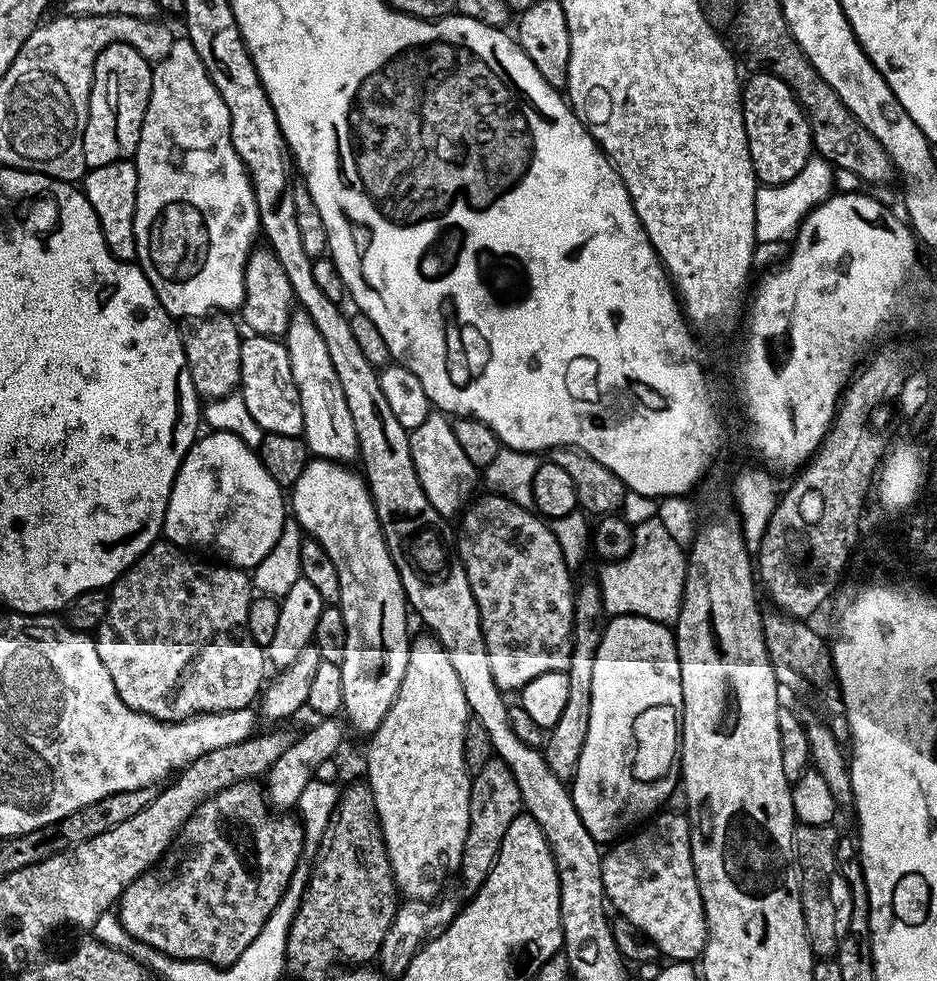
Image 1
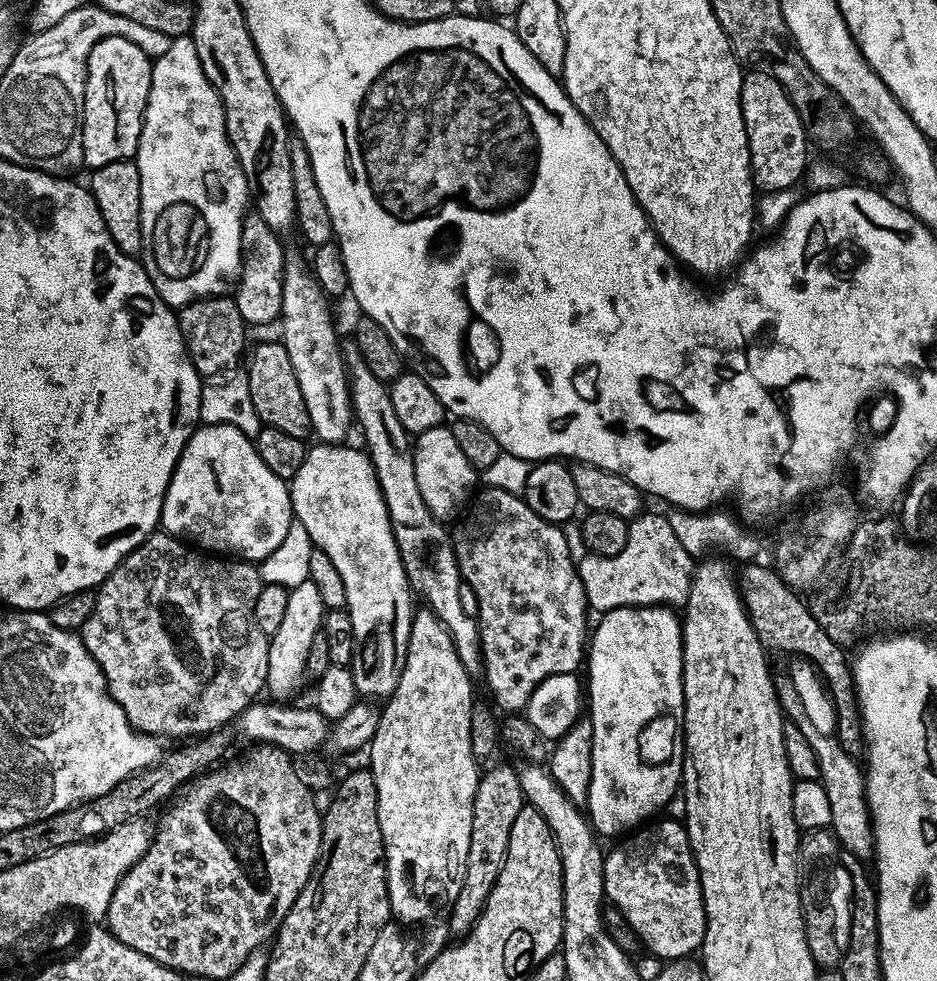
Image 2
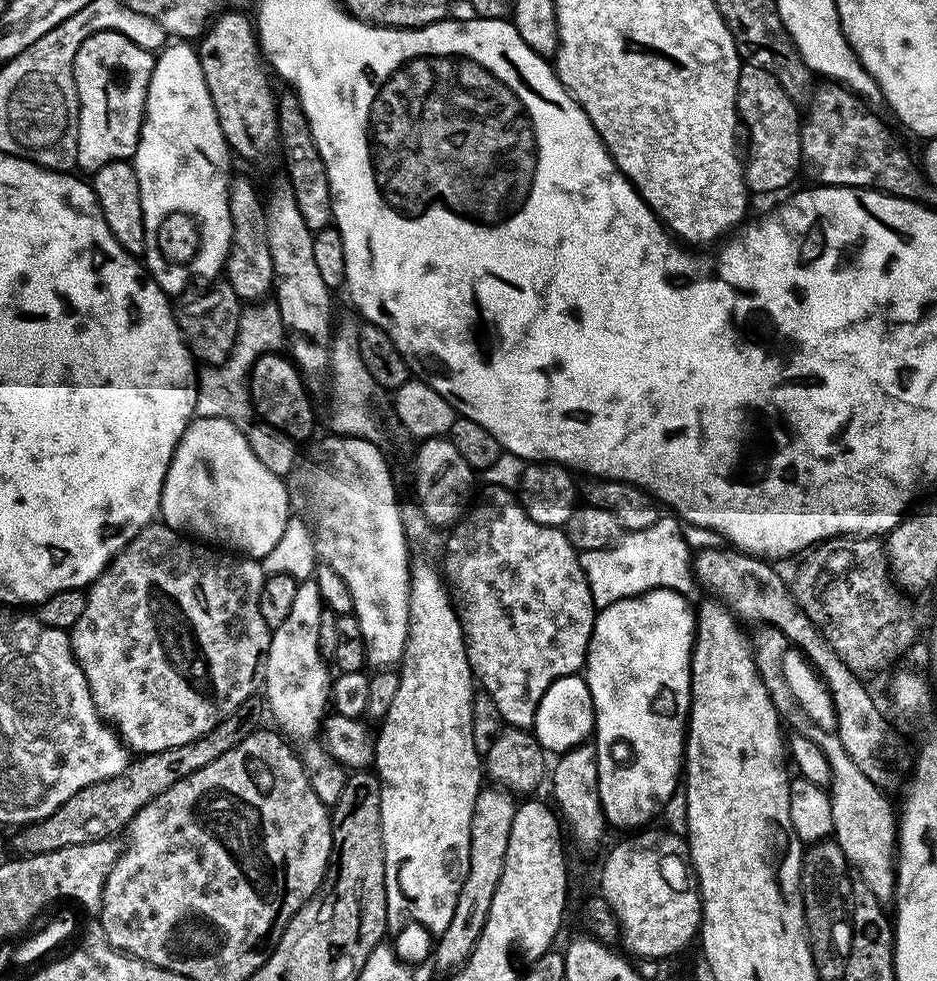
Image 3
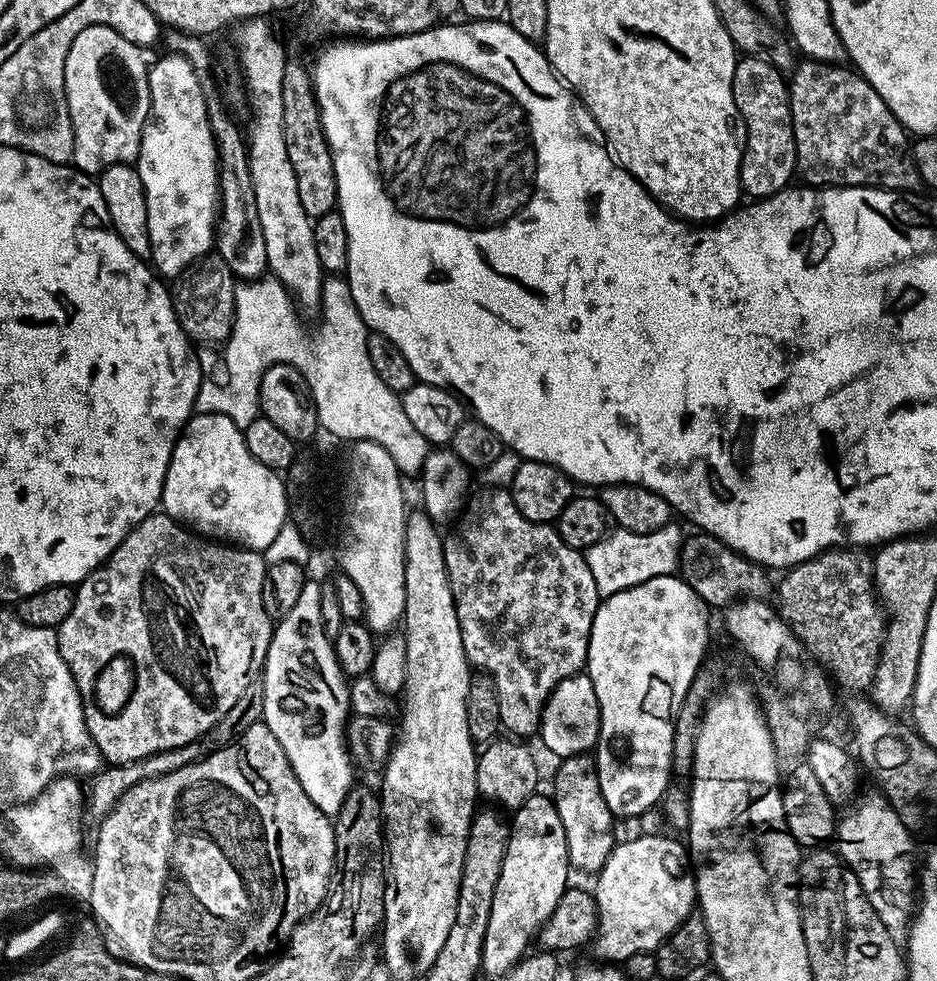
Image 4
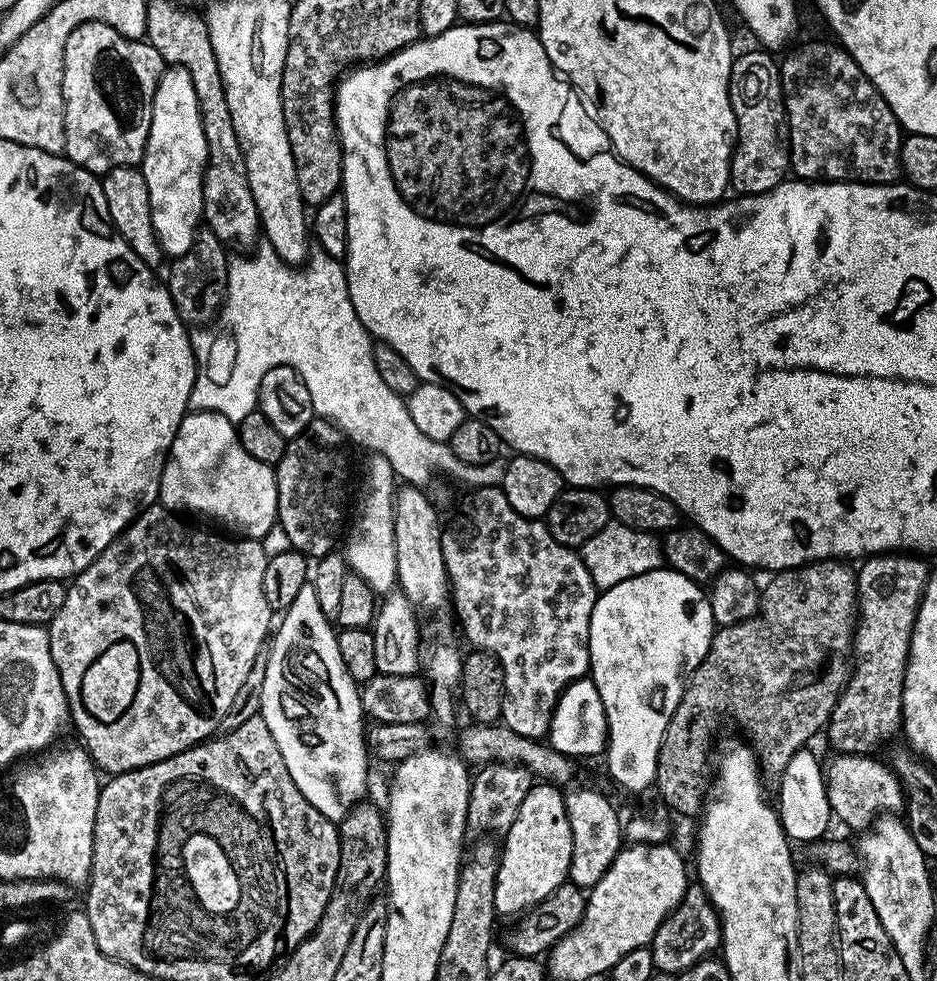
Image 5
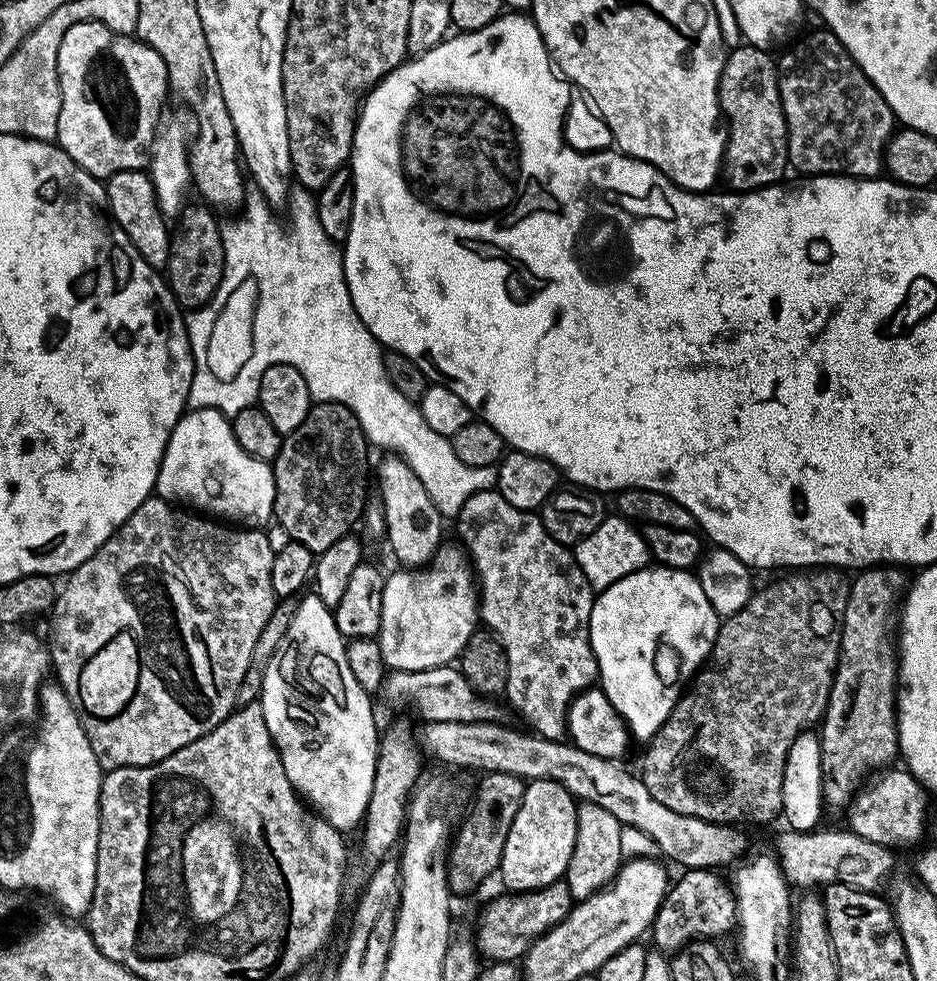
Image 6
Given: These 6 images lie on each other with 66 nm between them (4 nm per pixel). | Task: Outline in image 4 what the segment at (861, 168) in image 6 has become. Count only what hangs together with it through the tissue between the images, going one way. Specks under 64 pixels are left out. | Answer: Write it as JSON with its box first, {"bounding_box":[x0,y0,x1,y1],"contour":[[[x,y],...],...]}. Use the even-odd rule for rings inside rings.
{"bounding_box":[788,59,920,191],"contour":[[[801,59],[790,73],[788,101],[794,126],[797,177],[809,187],[865,187],[888,191],[917,191],[920,175],[914,166],[907,129],[865,76],[843,63]]]}

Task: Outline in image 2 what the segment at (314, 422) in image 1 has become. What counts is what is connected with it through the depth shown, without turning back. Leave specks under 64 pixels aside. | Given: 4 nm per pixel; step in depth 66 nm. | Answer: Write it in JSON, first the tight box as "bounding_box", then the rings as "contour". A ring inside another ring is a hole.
{"bounding_box":[279,259,354,444],"contour":[[[285,259],[279,339],[286,354],[290,354],[290,366],[294,366],[296,371],[315,439],[325,444],[339,444],[349,439],[348,427],[353,427],[354,417],[352,398],[348,395],[348,370],[342,355],[342,342],[336,338],[328,304],[329,297],[317,286],[305,261],[303,264],[300,260]]]}

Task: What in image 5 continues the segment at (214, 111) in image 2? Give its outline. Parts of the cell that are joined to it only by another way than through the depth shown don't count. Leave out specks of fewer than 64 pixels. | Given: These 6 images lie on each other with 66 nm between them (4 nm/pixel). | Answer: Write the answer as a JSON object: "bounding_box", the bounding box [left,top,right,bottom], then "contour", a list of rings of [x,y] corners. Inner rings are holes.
{"bounding_box":[138,67,207,258],"contour":[[[165,67],[154,90],[150,134],[146,138],[144,157],[138,165],[141,174],[146,178],[146,190],[150,190],[150,218],[154,222],[154,234],[165,257],[175,258],[186,254],[186,250],[190,250],[197,238],[204,215],[204,167],[207,164],[206,134],[202,130],[202,114],[194,82],[184,68]]]}

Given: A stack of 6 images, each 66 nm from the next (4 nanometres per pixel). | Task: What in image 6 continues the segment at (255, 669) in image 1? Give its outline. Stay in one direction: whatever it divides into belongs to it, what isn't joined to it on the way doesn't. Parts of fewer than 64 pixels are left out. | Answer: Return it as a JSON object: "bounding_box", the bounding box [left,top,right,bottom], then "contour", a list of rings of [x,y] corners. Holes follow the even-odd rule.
{"bounding_box":[46,498,278,769],"contour":[[[150,498],[142,502],[142,506],[138,506],[130,518],[126,518],[124,525],[115,534],[102,542],[93,556],[86,558],[86,562],[79,564],[73,572],[67,573],[65,580],[68,581],[62,584],[56,603],[52,606],[52,629],[46,635],[46,643],[54,676],[56,672],[55,679],[70,698],[86,730],[86,738],[90,738],[94,758],[98,758],[101,769],[141,768],[147,764],[156,764],[162,758],[174,754],[174,750],[182,750],[182,746],[214,730],[214,726],[218,726],[234,711],[238,704],[238,686],[242,686],[242,678],[246,678],[258,634],[262,634],[262,626],[266,626],[278,603],[274,588],[270,586],[270,566],[274,566],[275,557],[276,553],[267,541],[264,530],[249,526],[229,526],[193,514],[167,500]]]}

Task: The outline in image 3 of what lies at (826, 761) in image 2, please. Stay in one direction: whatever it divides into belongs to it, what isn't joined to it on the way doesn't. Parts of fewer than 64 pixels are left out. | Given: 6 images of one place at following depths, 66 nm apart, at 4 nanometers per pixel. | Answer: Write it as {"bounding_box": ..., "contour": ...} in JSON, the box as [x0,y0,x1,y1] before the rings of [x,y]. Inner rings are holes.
{"bounding_box":[752,625,898,903],"contour":[[[768,625],[758,631],[760,632],[752,640],[753,656],[756,669],[767,693],[770,694],[776,713],[787,727],[789,725],[792,728],[790,730],[793,733],[810,738],[818,745],[830,762],[831,779],[828,783],[828,793],[831,798],[832,838],[842,850],[857,879],[866,883],[880,903],[891,903],[895,897],[895,846],[898,842],[896,812],[893,812],[883,789],[874,786],[870,778],[866,778],[866,774],[851,761],[842,747],[841,739],[834,732],[826,732],[817,727],[800,706],[782,670],[783,657],[791,647],[786,636],[777,628]]]}

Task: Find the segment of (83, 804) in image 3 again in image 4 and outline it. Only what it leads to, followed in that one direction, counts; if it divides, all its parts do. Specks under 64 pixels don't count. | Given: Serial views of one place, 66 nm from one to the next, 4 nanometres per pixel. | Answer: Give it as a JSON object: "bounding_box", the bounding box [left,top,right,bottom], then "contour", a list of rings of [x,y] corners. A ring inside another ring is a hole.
{"bounding_box":[86,678,264,818],"contour":[[[253,678],[250,686],[246,686],[246,690],[242,690],[242,698],[238,698],[238,702],[234,702],[234,706],[230,706],[230,710],[226,710],[226,714],[222,714],[219,722],[199,740],[191,740],[188,744],[148,756],[145,760],[108,766],[95,773],[94,779],[91,781],[91,783],[93,782],[92,793],[89,796],[87,793],[86,796],[87,811],[89,813],[92,811],[96,818],[107,816],[108,811],[122,798],[122,794],[126,794],[126,790],[130,790],[138,782],[162,774],[170,774],[170,770],[182,770],[182,766],[193,764],[195,760],[201,760],[209,752],[216,752],[219,748],[230,746],[230,742],[234,742],[242,734],[246,734],[246,730],[250,730],[250,726],[261,723],[263,715],[264,681],[260,678]]]}

